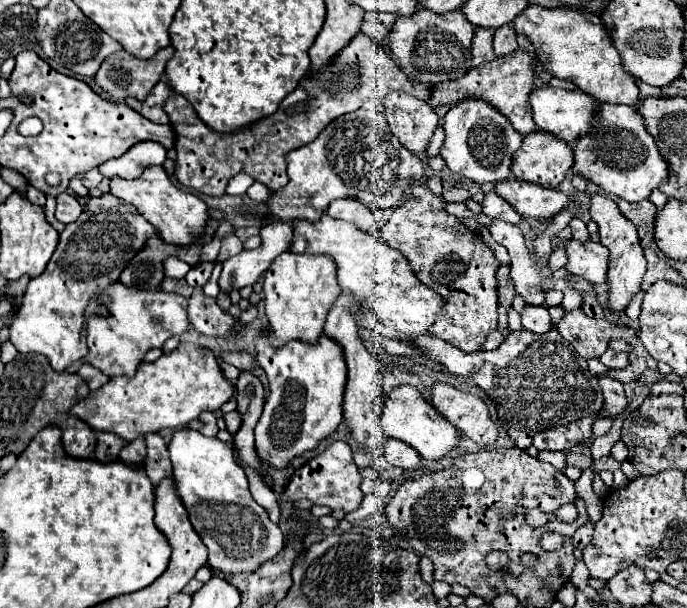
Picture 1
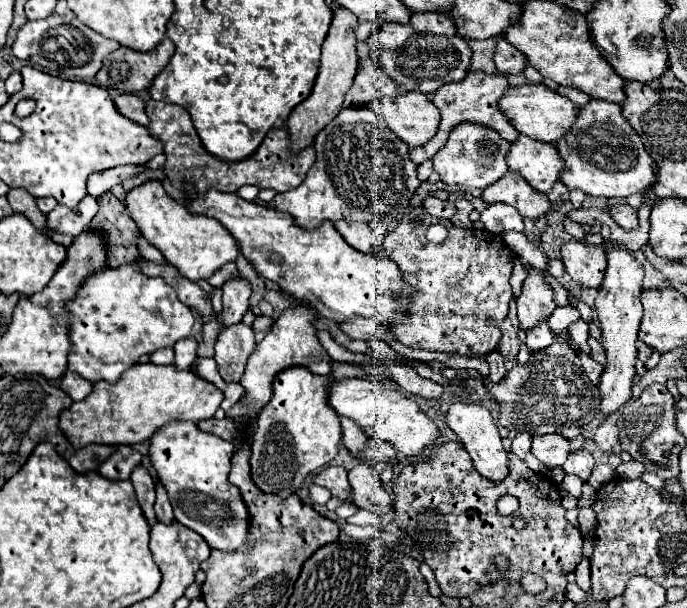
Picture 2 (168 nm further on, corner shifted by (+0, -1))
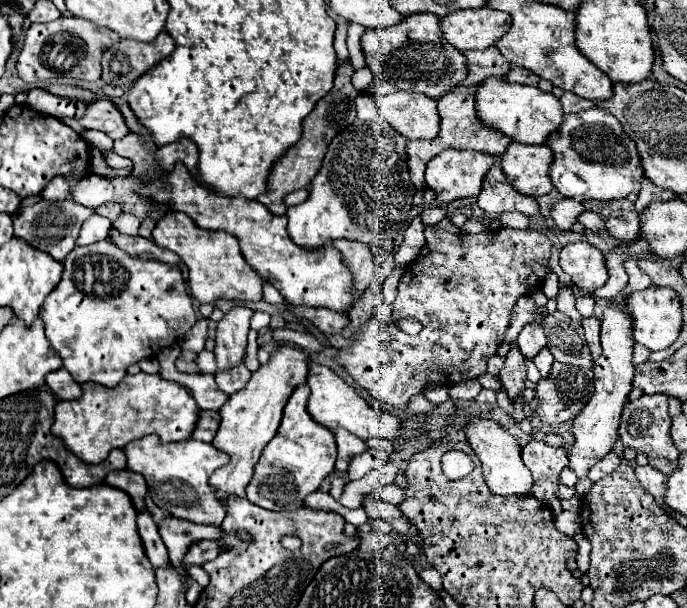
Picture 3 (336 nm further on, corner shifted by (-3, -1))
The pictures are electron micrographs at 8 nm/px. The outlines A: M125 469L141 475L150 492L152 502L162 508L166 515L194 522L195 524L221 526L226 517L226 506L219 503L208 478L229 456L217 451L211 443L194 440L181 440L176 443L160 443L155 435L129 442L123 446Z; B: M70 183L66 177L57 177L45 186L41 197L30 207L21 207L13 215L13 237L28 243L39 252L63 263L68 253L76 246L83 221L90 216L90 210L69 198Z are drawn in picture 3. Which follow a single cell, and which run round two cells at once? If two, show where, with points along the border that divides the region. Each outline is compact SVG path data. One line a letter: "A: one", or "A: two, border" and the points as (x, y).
A: one
B: two, border (40, 198), (49, 200), (68, 198)

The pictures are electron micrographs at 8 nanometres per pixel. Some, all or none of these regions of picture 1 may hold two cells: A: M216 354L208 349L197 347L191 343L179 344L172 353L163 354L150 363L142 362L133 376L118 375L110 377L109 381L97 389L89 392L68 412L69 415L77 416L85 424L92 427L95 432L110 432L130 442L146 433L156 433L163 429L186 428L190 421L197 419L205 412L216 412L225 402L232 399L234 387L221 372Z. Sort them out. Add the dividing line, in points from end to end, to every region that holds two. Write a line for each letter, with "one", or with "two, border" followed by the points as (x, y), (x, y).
A: one

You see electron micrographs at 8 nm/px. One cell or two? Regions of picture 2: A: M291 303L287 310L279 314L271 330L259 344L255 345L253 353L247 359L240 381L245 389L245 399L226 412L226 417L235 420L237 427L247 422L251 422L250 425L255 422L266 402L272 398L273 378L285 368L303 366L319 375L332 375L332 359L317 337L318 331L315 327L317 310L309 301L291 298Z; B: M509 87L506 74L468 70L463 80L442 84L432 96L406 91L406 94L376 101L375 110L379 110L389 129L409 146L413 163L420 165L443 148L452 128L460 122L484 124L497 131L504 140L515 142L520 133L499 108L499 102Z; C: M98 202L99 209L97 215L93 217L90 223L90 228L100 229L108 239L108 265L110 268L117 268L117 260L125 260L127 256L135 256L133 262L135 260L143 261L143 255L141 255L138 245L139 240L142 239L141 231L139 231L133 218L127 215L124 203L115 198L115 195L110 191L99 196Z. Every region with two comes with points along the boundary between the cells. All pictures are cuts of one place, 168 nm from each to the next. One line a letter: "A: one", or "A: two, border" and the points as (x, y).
A: one
B: two, border (431, 96), (432, 103), (439, 113), (436, 132), (426, 142), (410, 149)
C: one

